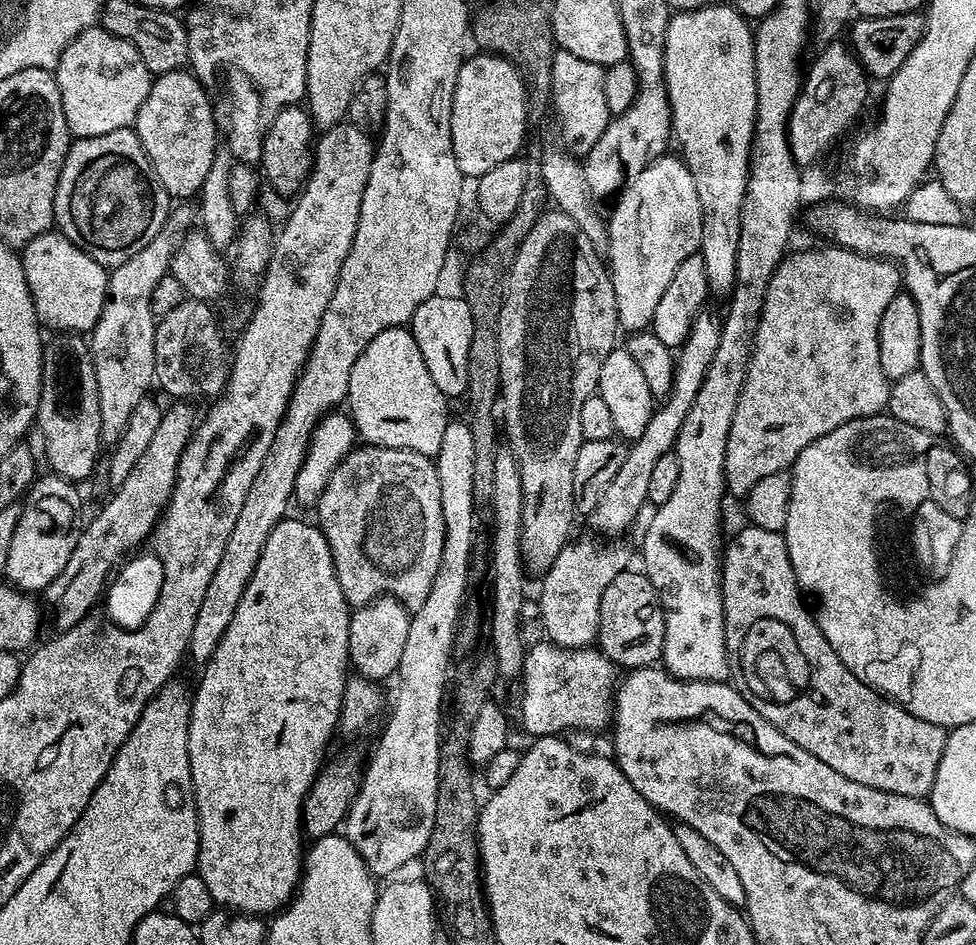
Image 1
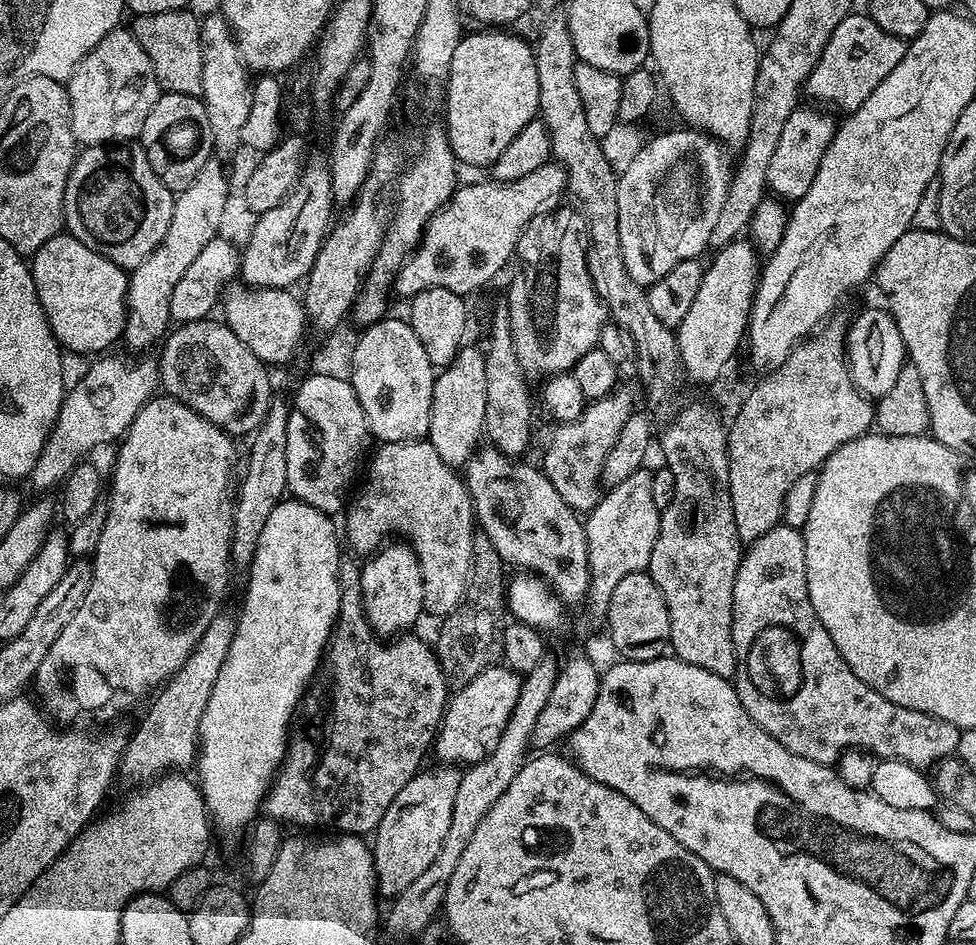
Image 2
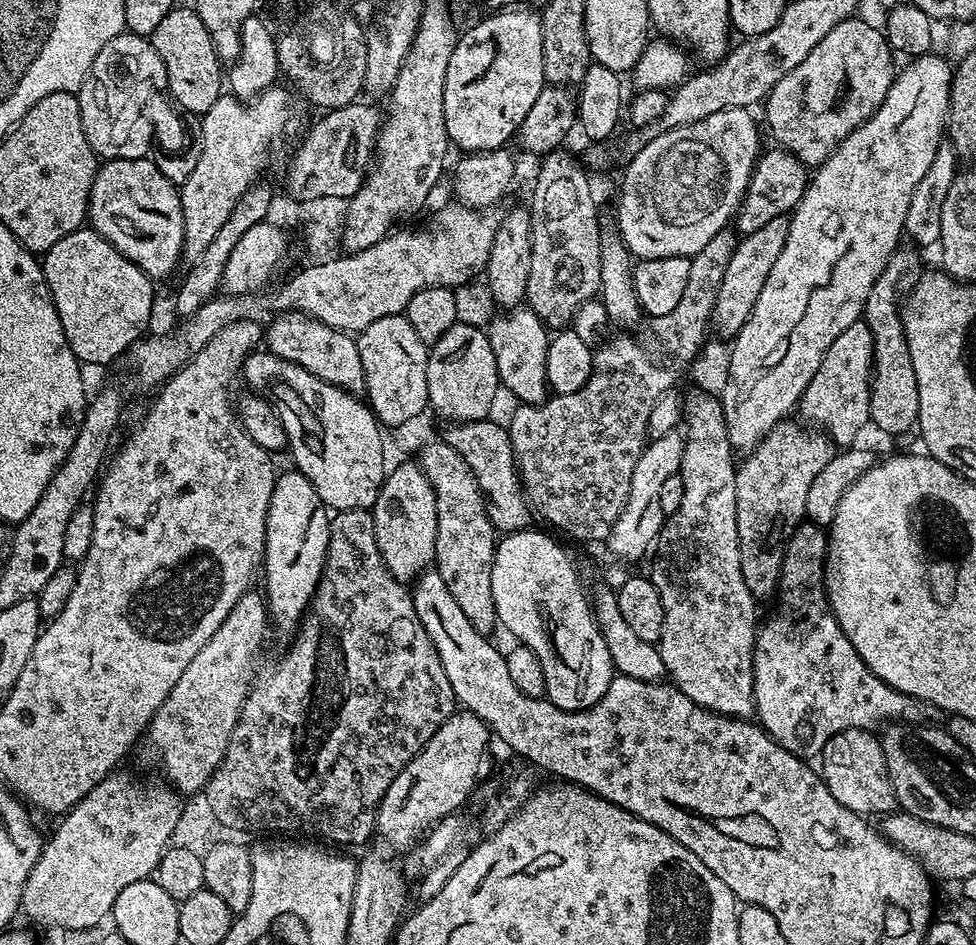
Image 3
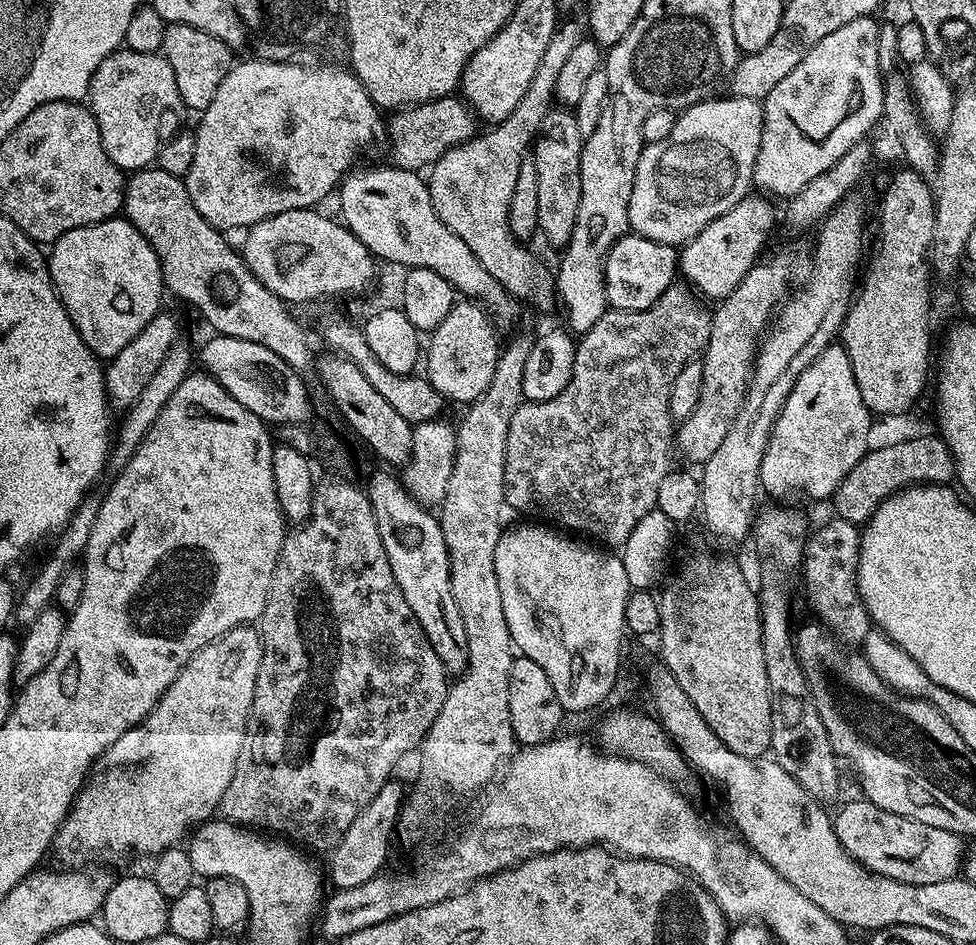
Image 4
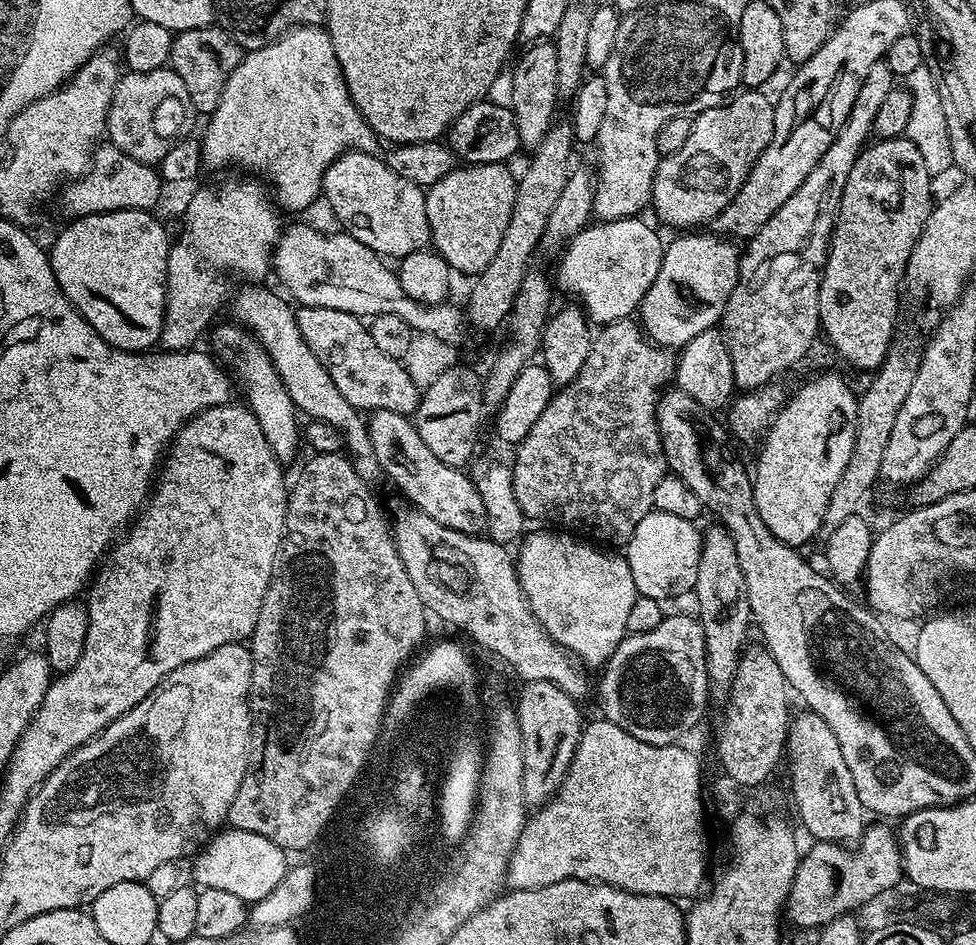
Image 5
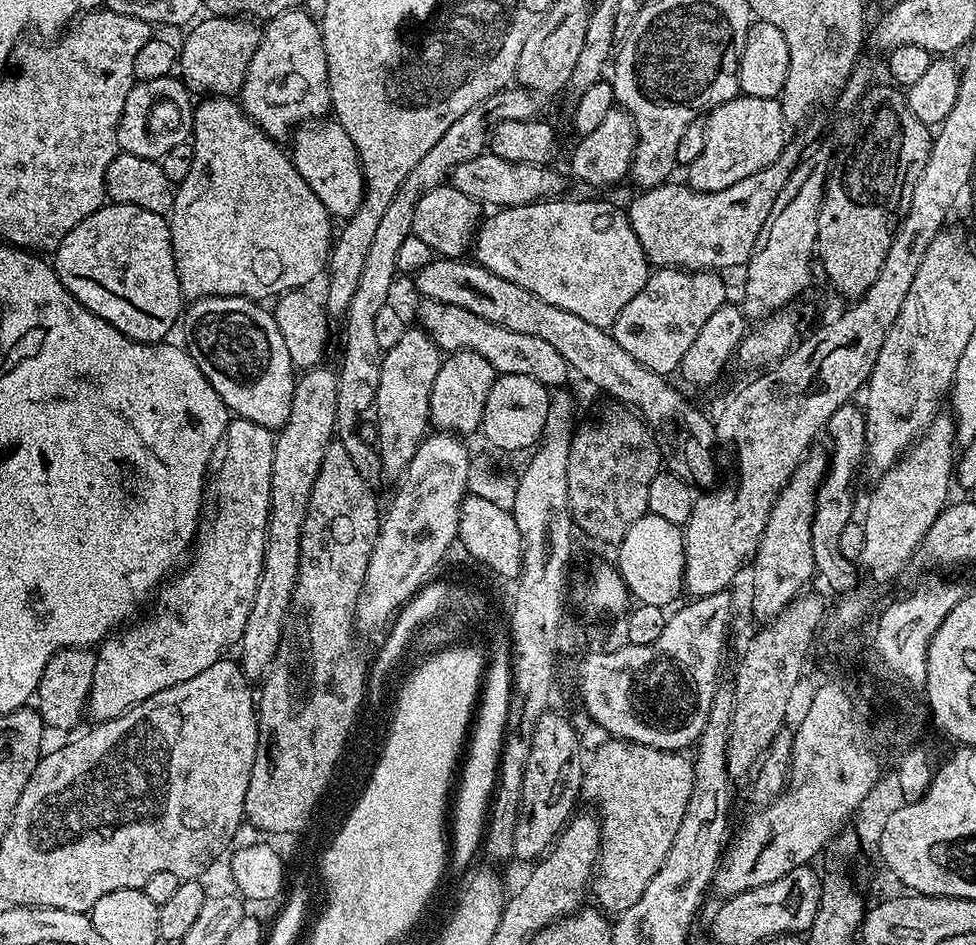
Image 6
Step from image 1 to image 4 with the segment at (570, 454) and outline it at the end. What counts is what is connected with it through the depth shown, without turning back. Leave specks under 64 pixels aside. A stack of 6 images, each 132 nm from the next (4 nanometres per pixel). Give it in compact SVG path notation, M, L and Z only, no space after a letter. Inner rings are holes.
M564 106L549 108L540 124L539 133L534 141L534 159L538 170L538 218L539 231L548 235L552 244L567 245L572 239L574 224L578 218L578 202L582 198L582 150L586 137L578 130L575 111Z

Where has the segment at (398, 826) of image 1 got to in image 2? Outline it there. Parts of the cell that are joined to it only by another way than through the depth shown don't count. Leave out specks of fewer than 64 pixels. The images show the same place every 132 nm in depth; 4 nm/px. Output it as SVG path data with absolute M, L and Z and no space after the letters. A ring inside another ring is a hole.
M465 346L445 368L439 369L434 382L432 413L426 437L438 450L442 462L457 470L463 469L484 436L486 418L486 362L478 347Z

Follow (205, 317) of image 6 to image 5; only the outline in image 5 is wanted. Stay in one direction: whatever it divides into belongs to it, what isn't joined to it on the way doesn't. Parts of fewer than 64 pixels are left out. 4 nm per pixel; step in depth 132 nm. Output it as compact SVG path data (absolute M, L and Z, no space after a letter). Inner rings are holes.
M235 322L218 324L210 332L211 355L238 381L239 391L240 388L244 391L243 399L247 408L252 411L254 418L258 418L258 426L262 426L262 434L266 434L266 442L270 442L270 450L281 465L288 466L296 456L296 447L302 444L302 424L296 421L298 413L294 402L290 394L286 394L282 378L278 378L278 370L274 370L270 354L256 341L255 336Z

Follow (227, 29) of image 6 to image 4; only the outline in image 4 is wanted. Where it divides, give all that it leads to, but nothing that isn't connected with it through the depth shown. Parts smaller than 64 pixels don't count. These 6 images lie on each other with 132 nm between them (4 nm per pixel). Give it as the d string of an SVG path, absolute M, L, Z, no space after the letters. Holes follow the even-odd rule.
M168 24L165 27L162 54L170 62L170 70L174 70L174 82L178 82L180 102L185 109L202 110L210 106L222 78L226 78L234 63L233 49L227 48L218 38L185 24Z

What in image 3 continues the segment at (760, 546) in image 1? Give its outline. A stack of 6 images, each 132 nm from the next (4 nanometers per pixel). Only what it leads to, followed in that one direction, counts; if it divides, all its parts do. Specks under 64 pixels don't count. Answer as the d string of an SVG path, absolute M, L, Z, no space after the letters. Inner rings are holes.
M805 522L799 524L794 530L794 534L788 539L784 545L784 561L782 562L782 570L780 571L780 582L778 591L775 593L776 613L769 618L768 621L761 623L756 629L756 710L755 719L761 728L776 741L781 744L787 752L794 753L795 756L801 758L819 757L826 746L826 742L834 734L838 734L842 730L850 730L851 728L864 728L869 730L879 729L881 726L887 725L889 722L903 722L909 726L924 726L929 722L940 722L945 719L946 714L938 706L928 704L925 700L916 700L913 696L902 694L898 690L894 690L886 682L882 682L882 678L878 678L866 666L866 662L862 662L862 658L858 654L858 650L854 650L854 645L850 643L850 638L846 638L846 634L842 630L842 626L838 626L836 616L832 612L832 607L828 605L828 595L824 589L824 560L828 557L828 534L821 525Z

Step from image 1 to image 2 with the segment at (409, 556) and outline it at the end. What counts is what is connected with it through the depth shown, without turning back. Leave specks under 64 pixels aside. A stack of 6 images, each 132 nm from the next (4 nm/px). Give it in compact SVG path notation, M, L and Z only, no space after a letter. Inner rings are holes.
M427 439L394 440L381 443L379 447L373 454L372 461L369 464L367 461L368 477L364 480L364 489L357 496L355 493L351 497L343 517L345 520L342 532L346 537L347 547L349 544L356 552L372 554L389 539L387 536L391 532L409 532L412 535L410 547L418 558L424 579L425 609L429 613L432 611L436 618L443 618L458 607L466 590L472 565L474 538L478 532L473 498L468 493L467 483L462 479L461 473L442 462L438 450L434 450L434 446L428 443Z

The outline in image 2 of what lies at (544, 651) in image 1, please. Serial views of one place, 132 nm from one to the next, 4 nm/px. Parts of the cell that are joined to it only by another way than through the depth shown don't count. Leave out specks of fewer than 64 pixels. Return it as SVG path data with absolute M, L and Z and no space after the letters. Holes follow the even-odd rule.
M497 666L482 670L478 678L455 689L436 733L434 756L436 752L440 759L437 761L448 766L471 766L479 760L487 760L494 746L498 746L498 738L502 738L502 730L518 702L521 683L521 673L514 672L507 666Z

